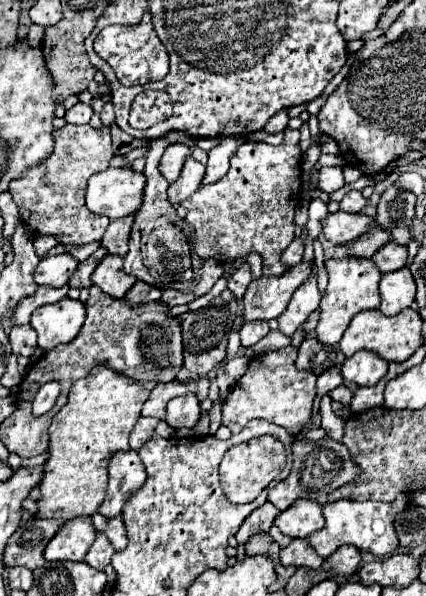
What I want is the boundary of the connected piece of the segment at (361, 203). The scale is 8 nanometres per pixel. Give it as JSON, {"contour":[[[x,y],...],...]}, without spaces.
{"contour":[[[349,191],[343,199],[341,199],[341,211],[345,213],[359,213],[365,205],[367,205],[367,199],[361,195],[361,191]]]}

